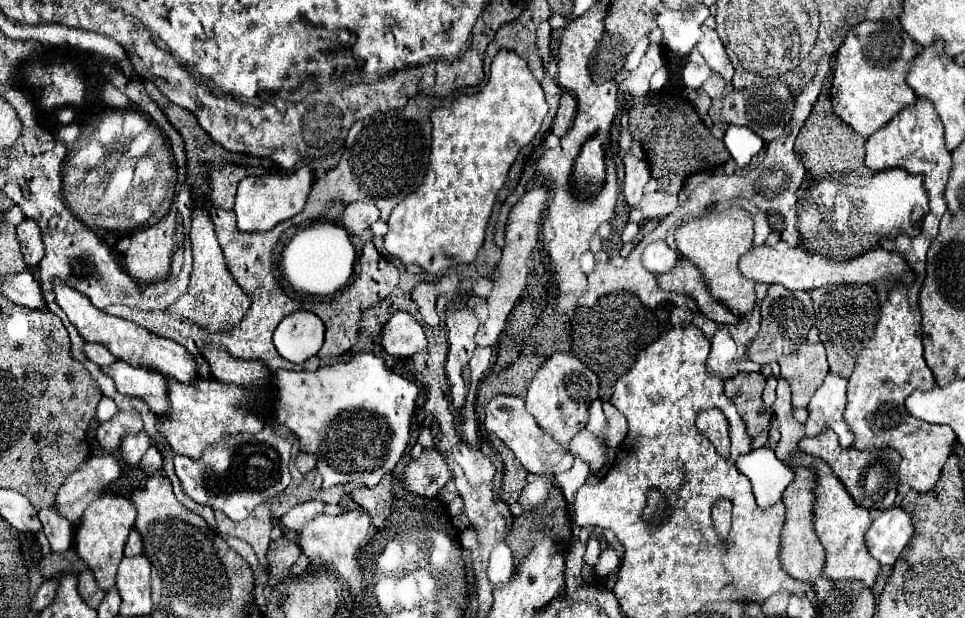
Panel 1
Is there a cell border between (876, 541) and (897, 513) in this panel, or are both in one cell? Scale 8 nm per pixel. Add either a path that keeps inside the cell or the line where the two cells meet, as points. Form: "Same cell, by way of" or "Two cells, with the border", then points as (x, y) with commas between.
Same cell, by way of (885, 537)

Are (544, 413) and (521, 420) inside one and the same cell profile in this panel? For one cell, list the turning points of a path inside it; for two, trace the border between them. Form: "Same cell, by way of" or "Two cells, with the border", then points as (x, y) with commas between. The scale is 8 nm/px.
Two cells, with the border (527, 410), (535, 417), (537, 424), (553, 437), (553, 440), (556, 440), (563, 448), (568, 449)

